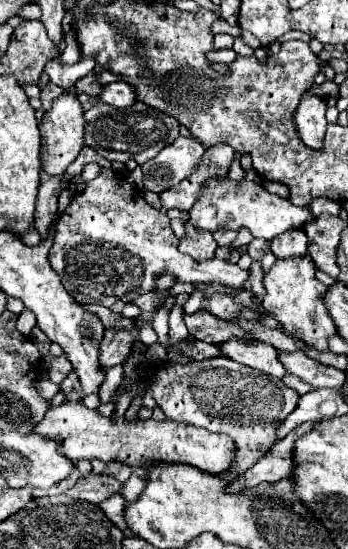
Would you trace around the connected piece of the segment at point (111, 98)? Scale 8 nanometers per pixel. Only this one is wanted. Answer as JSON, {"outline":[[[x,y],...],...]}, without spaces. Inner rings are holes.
{"outline":[[[116,81],[116,83],[104,85],[100,97],[102,97],[104,103],[114,105],[114,107],[130,107],[136,101],[134,89],[124,81]]]}

